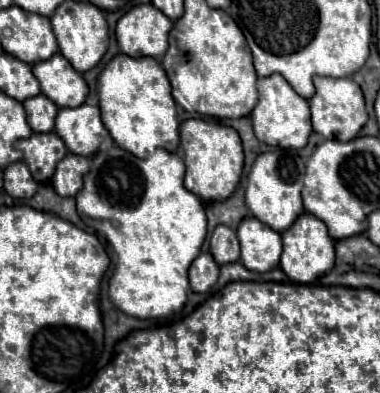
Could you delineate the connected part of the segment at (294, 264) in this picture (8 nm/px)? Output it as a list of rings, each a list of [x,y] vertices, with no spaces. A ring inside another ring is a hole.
[[[304,212],[296,218],[292,228],[282,232],[284,250],[280,256],[280,268],[286,272],[286,276],[296,284],[314,284],[320,280],[320,276],[328,274],[334,266],[334,240],[328,234],[328,228],[322,220],[316,216]]]

